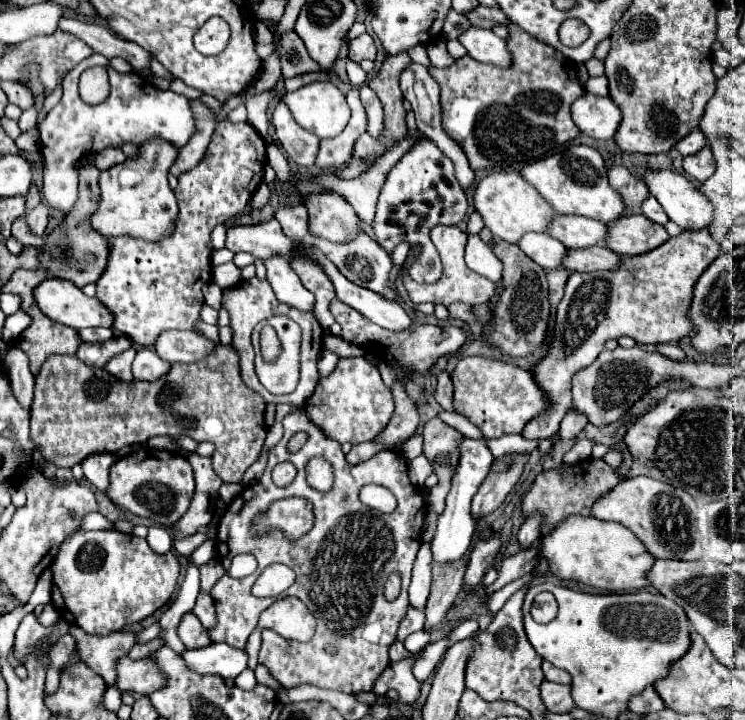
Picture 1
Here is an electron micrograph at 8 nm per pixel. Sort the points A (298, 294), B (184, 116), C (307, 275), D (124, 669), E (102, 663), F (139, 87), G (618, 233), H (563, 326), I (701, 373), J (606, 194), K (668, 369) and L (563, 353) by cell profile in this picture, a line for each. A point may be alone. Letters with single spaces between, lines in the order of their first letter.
A
B F
C
D
E
G
H L
I K
J

